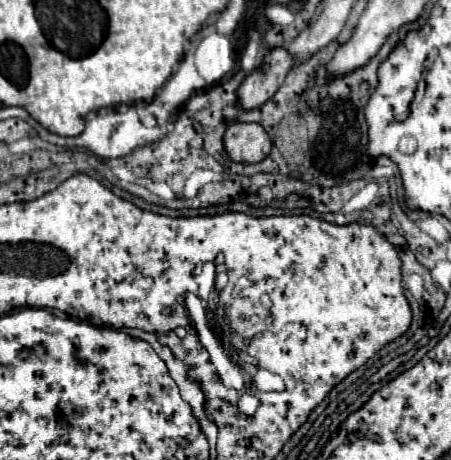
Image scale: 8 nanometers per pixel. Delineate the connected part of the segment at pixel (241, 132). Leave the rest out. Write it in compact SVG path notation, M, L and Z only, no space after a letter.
M232 122L224 134L224 146L234 162L260 162L272 150L272 140L260 124Z

